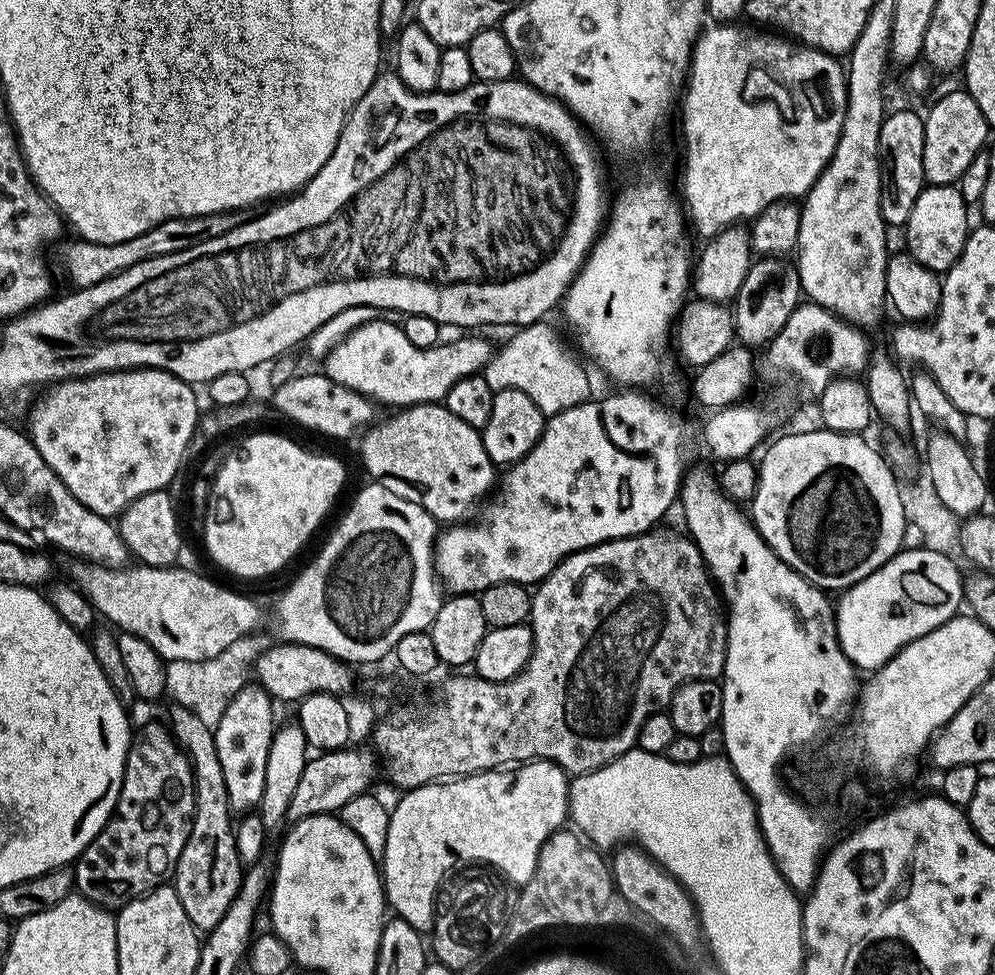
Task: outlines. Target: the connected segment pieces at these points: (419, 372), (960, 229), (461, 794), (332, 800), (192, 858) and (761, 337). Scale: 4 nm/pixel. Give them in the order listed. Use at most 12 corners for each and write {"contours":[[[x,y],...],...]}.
{"contours":[[[373,318],[328,351],[377,405],[440,402],[494,355],[476,334],[419,348]],[[925,187],[903,225],[907,255],[932,272],[968,240],[959,187]],[[550,760],[409,788],[384,898],[421,934],[460,860],[523,886],[569,819]],[[345,746],[313,755],[287,819],[339,813],[367,793],[378,757]],[[173,703],[167,727],[196,776],[174,887],[197,930],[240,889],[215,731]],[[757,259],[733,305],[737,341],[771,344],[801,303],[791,263]]]}

